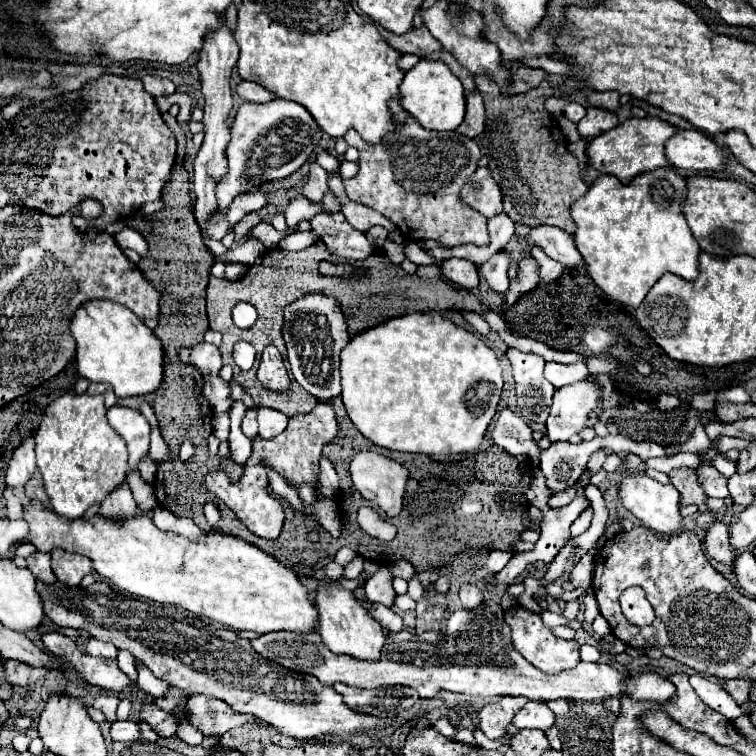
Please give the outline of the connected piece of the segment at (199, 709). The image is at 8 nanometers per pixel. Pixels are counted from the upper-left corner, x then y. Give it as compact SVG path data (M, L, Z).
M192 696L188 700L186 710L188 722L204 736L222 736L224 732L236 728L238 724L254 724L254 722L258 722L258 726L262 728L272 728L270 724L260 722L254 716L234 712L226 702L220 702L210 696Z

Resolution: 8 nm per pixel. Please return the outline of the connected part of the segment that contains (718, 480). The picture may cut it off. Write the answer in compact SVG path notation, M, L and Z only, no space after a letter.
M704 466L698 470L698 476L700 476L700 482L704 484L704 492L708 497L725 499L729 496L726 478L716 468Z

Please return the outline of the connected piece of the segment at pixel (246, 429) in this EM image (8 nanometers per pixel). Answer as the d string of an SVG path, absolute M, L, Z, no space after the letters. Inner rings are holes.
M248 408L246 414L244 414L242 432L244 432L248 438L256 438L256 436L258 436L258 422L256 422L256 410L254 410L254 408Z

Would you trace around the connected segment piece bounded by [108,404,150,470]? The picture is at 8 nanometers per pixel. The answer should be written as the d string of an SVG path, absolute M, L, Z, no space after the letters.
M116 404L108 410L108 422L126 440L128 464L138 470L150 448L150 426L146 418L138 410Z

